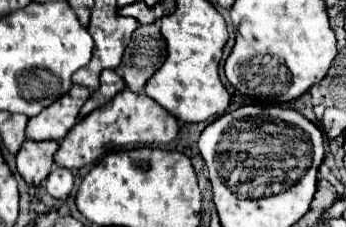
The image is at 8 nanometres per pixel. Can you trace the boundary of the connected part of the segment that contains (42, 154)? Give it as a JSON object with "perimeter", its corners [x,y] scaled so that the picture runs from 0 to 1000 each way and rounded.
{"perimeter":[[[72,621],[49,674],[49,753],[84,815],[118,815],[153,727],[153,683],[165,665],[159,621]]]}

